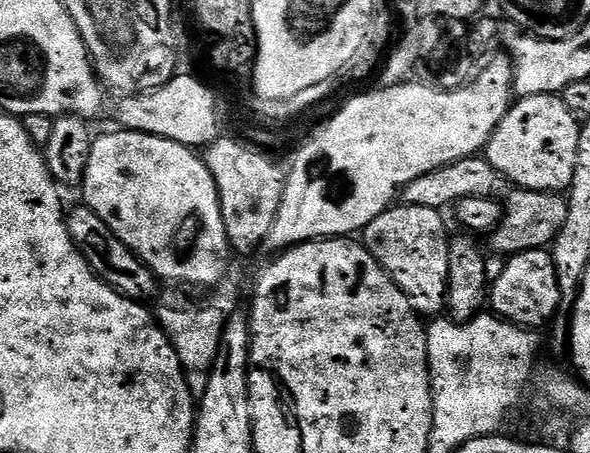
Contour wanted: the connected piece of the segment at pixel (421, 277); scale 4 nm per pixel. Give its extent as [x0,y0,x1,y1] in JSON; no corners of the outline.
[364,205,451,317]

